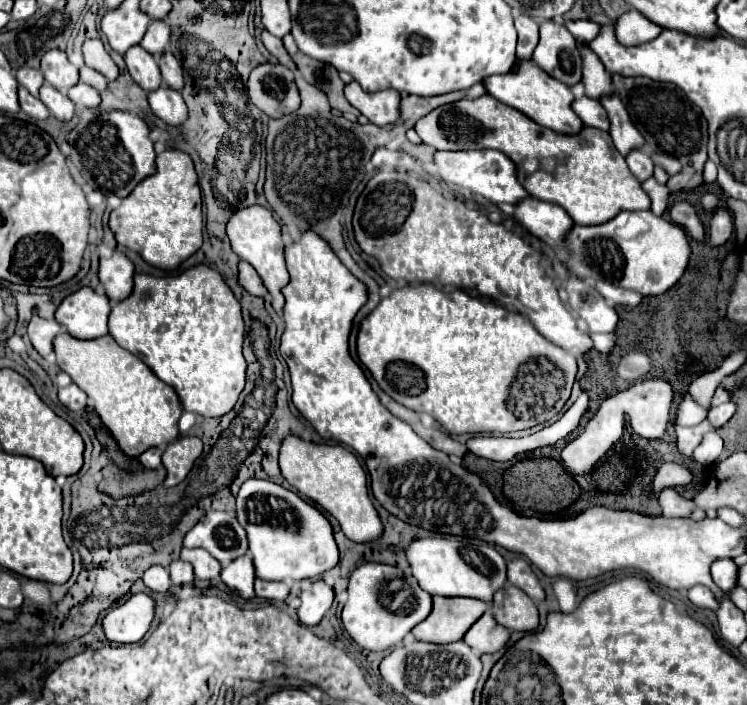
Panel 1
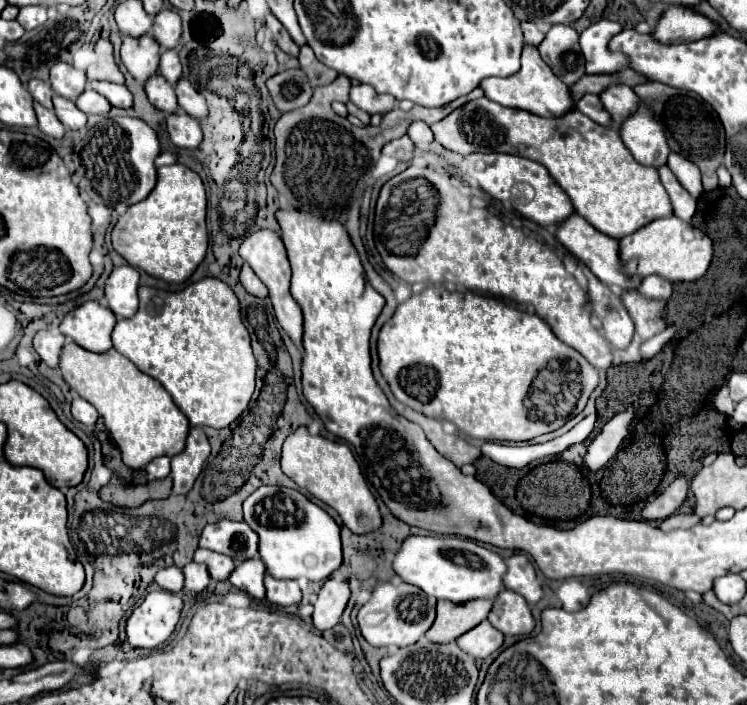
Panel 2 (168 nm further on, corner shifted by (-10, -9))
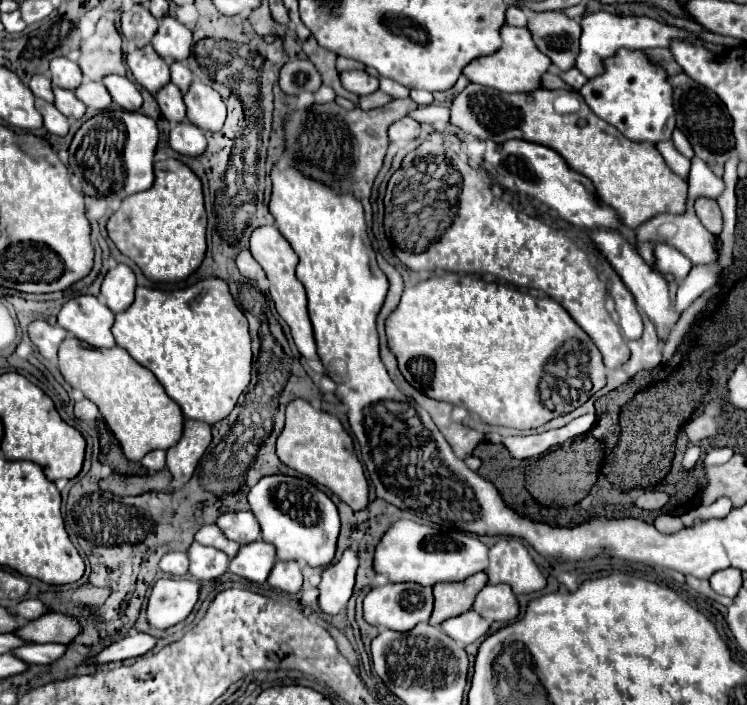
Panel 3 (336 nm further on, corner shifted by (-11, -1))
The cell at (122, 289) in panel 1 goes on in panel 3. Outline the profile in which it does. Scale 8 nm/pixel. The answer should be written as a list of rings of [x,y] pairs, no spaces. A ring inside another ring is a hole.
[[[116,264],[104,276],[102,298],[106,300],[106,306],[114,314],[124,312],[134,302],[134,290],[136,290],[136,276],[132,268],[126,264]]]

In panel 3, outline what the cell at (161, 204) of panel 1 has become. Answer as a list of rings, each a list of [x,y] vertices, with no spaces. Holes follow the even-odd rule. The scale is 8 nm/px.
[[[168,158],[154,164],[154,184],[152,188],[132,194],[122,200],[118,212],[114,212],[106,224],[110,240],[116,248],[140,266],[144,276],[154,282],[176,282],[190,276],[202,262],[206,252],[206,212],[200,178],[180,160]]]

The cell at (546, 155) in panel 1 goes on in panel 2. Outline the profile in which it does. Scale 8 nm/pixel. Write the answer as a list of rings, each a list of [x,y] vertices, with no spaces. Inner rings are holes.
[[[483,96],[453,110],[431,130],[439,144],[459,154],[517,152],[543,162],[573,200],[577,214],[613,238],[625,238],[657,218],[673,216],[671,200],[657,170],[639,164],[619,140],[617,130],[589,120],[577,108],[557,118],[543,118],[527,110],[499,106]]]

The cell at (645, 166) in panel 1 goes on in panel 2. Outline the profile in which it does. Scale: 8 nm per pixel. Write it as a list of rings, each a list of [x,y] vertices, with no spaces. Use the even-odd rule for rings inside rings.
[[[639,100],[637,110],[623,120],[617,132],[633,158],[645,166],[663,166],[669,156],[663,126],[655,120],[653,110]]]

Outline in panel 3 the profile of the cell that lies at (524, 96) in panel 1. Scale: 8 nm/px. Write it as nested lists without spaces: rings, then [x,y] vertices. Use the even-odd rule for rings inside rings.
[[[506,24],[502,28],[502,48],[492,56],[484,56],[484,58],[470,62],[464,68],[464,76],[468,76],[470,82],[476,82],[476,84],[482,84],[488,88],[496,88],[496,90],[508,92],[508,94],[534,92],[534,90],[542,88],[542,74],[546,74],[550,66],[552,66],[552,60],[548,60],[548,56],[544,56],[536,48],[528,28],[514,28],[514,26]]]

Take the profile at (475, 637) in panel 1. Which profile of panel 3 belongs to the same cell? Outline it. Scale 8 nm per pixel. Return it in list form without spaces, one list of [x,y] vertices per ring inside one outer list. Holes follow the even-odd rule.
[[[470,610],[470,612],[464,612],[456,618],[450,618],[446,622],[442,622],[442,630],[454,638],[458,644],[472,644],[476,642],[478,638],[484,638],[488,634],[488,628],[490,628],[490,622],[484,620],[478,612]]]

